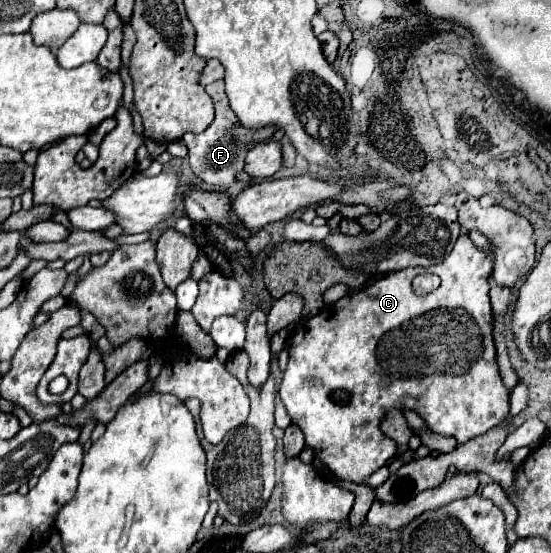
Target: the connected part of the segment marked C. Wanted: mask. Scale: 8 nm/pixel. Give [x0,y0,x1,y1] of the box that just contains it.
[279,235,509,483]

